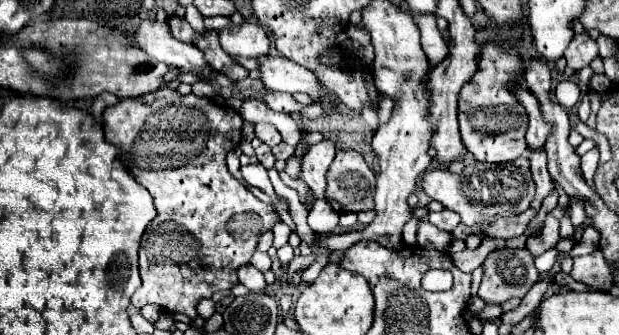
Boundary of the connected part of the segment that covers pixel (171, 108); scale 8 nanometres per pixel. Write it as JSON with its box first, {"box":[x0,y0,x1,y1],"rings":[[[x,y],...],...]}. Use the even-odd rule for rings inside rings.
{"box":[102,86,278,318],"rings":[[[164,86],[158,92],[138,96],[138,100],[120,100],[106,108],[102,118],[106,140],[118,146],[124,166],[152,194],[158,210],[140,244],[142,286],[134,292],[132,306],[140,310],[146,304],[158,304],[168,312],[182,312],[188,318],[196,318],[196,304],[202,298],[212,298],[212,294],[238,284],[238,268],[250,262],[258,238],[278,220],[272,204],[254,198],[226,168],[226,154],[230,152],[230,112],[228,108],[216,106],[210,98],[196,94],[182,96],[178,90]]]}

